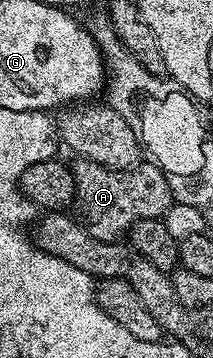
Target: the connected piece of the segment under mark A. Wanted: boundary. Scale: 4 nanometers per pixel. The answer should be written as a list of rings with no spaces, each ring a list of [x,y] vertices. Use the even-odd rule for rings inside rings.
[[[77,160],[71,169],[75,180],[73,206],[86,232],[104,242],[124,239],[136,222],[164,219],[175,199],[167,184],[166,173],[156,164],[138,165],[128,170],[111,170],[94,162]]]

